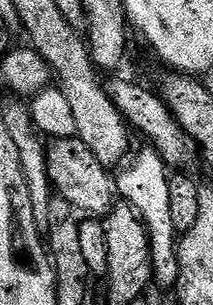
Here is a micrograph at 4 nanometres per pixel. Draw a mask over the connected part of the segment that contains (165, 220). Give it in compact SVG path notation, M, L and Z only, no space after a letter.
M144 145L144 148L138 151L127 160L126 166L119 172L121 175L115 176L116 190L119 198L123 202L130 203L144 218L152 254L153 280L157 284L161 283L162 286L172 289L178 281L178 253L176 252L178 232L174 229L174 220L170 214L170 168L151 145Z

